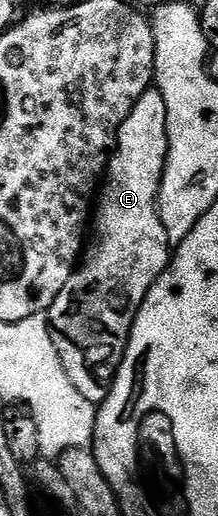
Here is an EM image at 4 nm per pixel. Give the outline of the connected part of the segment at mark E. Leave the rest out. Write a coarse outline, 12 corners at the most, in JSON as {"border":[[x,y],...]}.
{"border":[[134,103],[94,233],[50,325],[103,402],[174,253],[160,213],[168,111]]}

